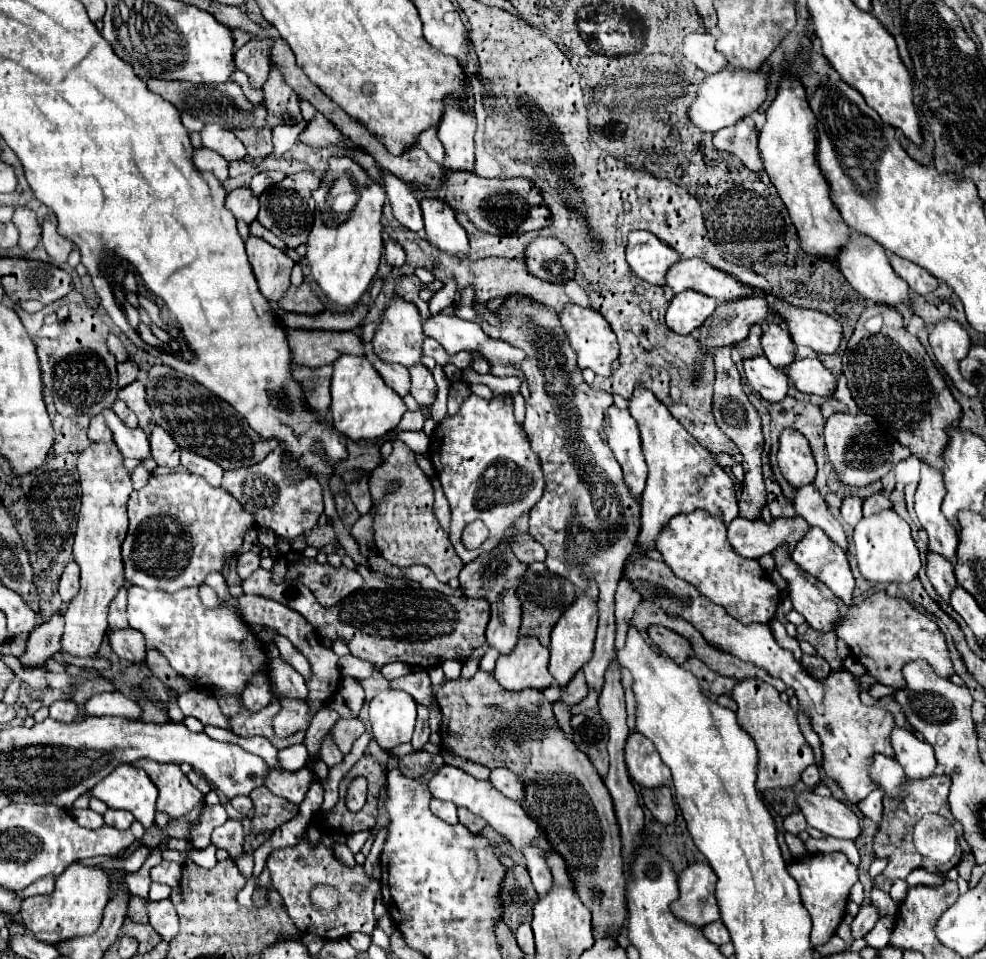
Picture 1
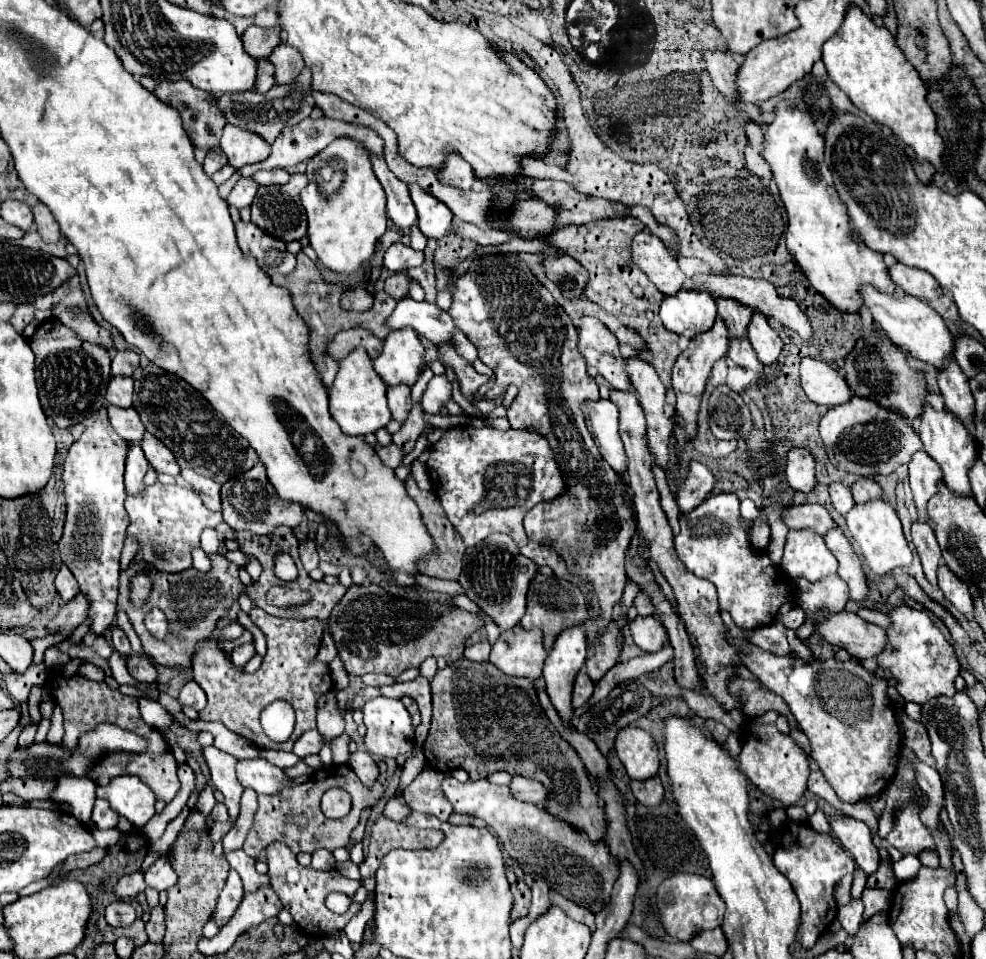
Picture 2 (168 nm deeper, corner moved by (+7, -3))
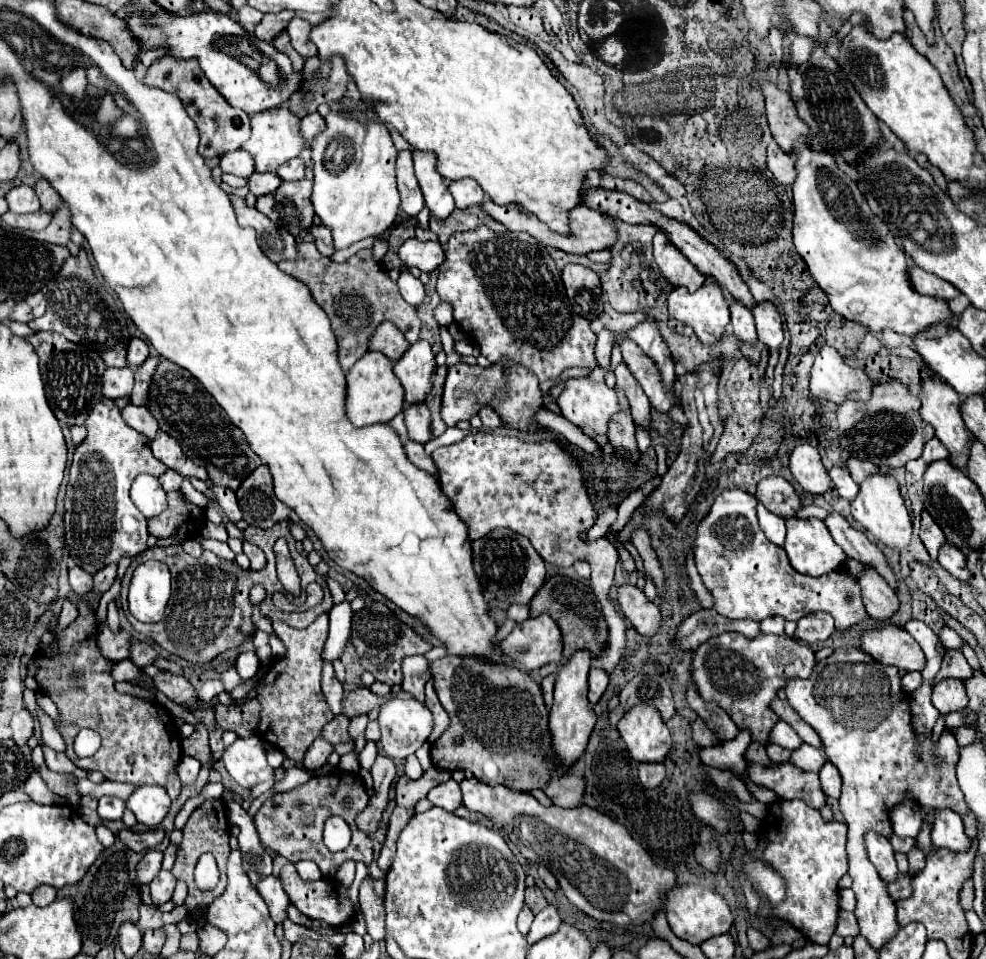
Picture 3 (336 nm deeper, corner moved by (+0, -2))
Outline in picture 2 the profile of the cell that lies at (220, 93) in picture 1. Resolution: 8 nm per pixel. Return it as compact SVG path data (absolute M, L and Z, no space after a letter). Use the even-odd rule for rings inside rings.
M304 68L300 72L300 76L296 78L296 82L294 84L286 84L284 88L272 86L266 94L226 92L226 94L220 94L220 96L214 96L214 100L216 100L218 108L224 112L224 118L228 120L228 124L238 126L238 128L248 130L248 132L254 132L262 140L272 144L276 140L276 136L282 132L282 128L296 126L300 120L310 116L310 112L314 108L314 100L310 96L310 92L312 92L310 76L312 74L308 72L308 68Z

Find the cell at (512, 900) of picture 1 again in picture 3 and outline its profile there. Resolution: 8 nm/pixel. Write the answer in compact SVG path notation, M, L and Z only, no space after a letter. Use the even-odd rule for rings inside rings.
M537 885L527 887L527 893L525 893L525 905L527 905L533 913L539 913L541 909L547 907L547 901L545 901L545 897L543 897L543 893L541 893L541 889L539 889Z

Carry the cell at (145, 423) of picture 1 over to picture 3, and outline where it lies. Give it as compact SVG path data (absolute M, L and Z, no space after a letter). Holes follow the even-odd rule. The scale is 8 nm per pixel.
M105 369L103 373L103 395L109 399L119 399L129 395L133 389L133 371L125 369Z

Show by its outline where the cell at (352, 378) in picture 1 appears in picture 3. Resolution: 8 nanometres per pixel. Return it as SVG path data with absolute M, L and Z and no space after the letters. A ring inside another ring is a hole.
M369 351L351 367L347 375L347 413L351 423L365 427L371 423L389 423L403 409L403 387L395 379L393 363L379 351Z

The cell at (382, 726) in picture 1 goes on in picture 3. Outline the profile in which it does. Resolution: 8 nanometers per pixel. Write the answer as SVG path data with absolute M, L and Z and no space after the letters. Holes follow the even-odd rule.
M391 699L381 707L381 747L391 759L405 759L415 753L431 735L433 715L417 699Z

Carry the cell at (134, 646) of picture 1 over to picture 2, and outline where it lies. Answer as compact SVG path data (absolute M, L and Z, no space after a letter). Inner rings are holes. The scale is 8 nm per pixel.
M136 652L128 654L128 672L138 682L154 682L156 680L156 668L144 654L136 654Z

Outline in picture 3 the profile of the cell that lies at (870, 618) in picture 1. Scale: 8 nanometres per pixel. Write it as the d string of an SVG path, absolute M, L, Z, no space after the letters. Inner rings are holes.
M947 679L947 681L941 681L939 685L933 687L933 705L943 715L965 709L967 701L969 699L965 693L965 685L959 679Z

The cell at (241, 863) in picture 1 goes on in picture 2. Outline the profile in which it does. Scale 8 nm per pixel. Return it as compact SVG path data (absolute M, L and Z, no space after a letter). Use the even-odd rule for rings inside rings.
M230 870L228 874L228 882L218 898L218 906L216 906L216 912L212 914L212 918L218 922L218 924L226 924L226 920L234 914L234 908L240 904L244 896L244 886L242 886L242 880L238 876L236 870Z

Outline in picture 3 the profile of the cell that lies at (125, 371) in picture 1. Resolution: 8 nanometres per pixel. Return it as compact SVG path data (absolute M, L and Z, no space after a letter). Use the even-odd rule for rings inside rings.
M131 339L129 351L127 351L127 363L129 363L129 367L135 371L147 357L149 357L147 343L143 339Z

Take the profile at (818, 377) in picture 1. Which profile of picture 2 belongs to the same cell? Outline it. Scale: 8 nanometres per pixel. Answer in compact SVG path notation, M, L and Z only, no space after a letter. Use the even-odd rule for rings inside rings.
M802 358L800 376L802 376L802 388L808 400L818 406L832 408L832 406L844 404L852 396L840 372L826 362L820 362L814 358Z

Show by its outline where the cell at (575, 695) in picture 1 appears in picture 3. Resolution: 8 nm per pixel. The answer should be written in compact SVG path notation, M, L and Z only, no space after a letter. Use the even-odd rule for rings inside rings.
M593 667L589 671L589 703L595 705L599 701L599 697L605 693L609 685L609 673L601 667Z

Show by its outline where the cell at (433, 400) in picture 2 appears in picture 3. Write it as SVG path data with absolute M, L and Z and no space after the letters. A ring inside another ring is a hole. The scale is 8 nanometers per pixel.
M509 357L499 359L491 367L479 367L467 363L457 363L449 367L443 389L443 409L441 409L441 417L447 423L447 427L455 427L459 421L469 421L473 415L479 413L481 407L495 409L495 413L505 421L505 425L509 429L515 429L517 433L535 433L547 429L545 425L533 419L535 413L545 407L537 377L527 367L515 363Z

